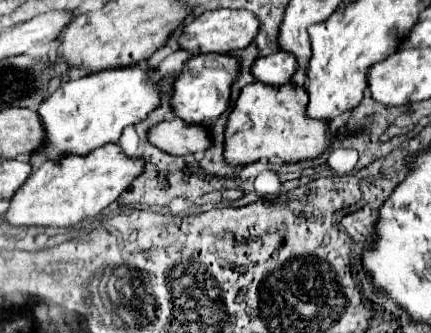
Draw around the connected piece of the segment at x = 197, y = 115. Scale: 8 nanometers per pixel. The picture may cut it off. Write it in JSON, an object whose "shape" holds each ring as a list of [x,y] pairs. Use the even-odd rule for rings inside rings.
{"shape":[[[199,54],[189,62],[185,62],[183,72],[175,82],[175,92],[171,98],[175,116],[191,124],[207,124],[219,118],[229,106],[231,86],[235,84],[237,74],[239,74],[239,60],[231,54]]]}

